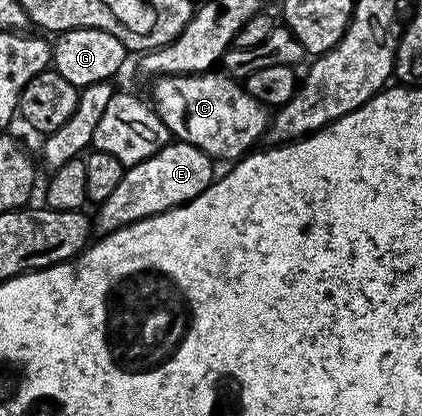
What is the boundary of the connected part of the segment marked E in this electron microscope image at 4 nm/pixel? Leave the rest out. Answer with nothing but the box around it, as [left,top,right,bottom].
[96,142,216,234]

